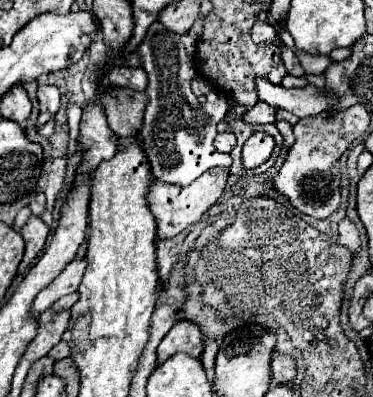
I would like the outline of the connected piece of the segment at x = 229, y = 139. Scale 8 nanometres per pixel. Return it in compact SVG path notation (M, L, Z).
M218 133L218 139L216 139L216 149L218 149L218 151L230 153L234 145L236 145L234 133Z

